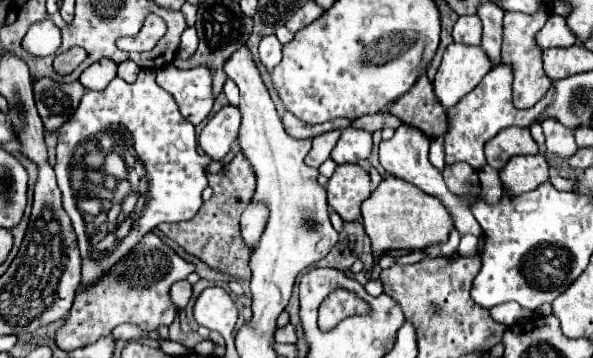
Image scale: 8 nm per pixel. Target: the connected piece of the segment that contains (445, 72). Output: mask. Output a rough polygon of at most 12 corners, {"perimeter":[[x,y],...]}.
{"perimeter":[[449,44],[435,76],[445,108],[493,68],[481,46]]}

